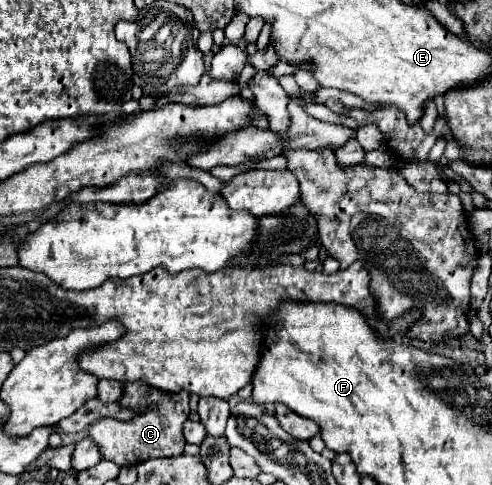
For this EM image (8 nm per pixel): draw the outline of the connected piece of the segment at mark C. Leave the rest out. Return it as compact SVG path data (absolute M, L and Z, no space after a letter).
M128 382L124 386L124 398L120 406L134 410L138 406L150 406L150 410L146 414L134 416L130 422L102 418L90 426L88 436L98 446L104 460L110 460L118 466L136 466L148 458L174 458L182 454L182 448L186 444L182 436L182 424L188 420L190 414L186 392L166 396L164 392L154 390L152 386L146 386L142 382Z

